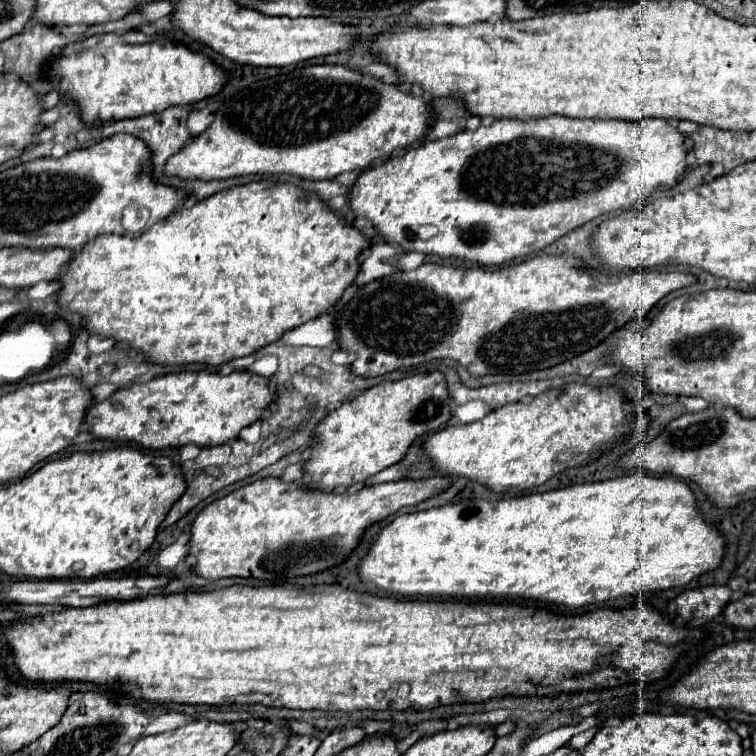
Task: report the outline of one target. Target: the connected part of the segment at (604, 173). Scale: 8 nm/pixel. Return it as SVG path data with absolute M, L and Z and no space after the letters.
M548 116L548 118L536 118L536 120L494 120L490 126L478 126L476 130L462 130L454 136L440 138L440 140L424 140L422 146L408 150L400 158L390 158L386 164L372 166L366 170L358 182L354 184L350 192L350 212L354 218L366 218L374 224L376 230L384 236L386 242L402 246L406 252L424 252L424 254L436 254L440 258L462 258L476 262L480 266L500 266L504 262L510 262L520 256L528 256L534 252L544 250L564 234L570 234L572 230L588 224L590 220L618 212L628 210L642 198L650 196L656 190L668 190L676 186L684 172L688 170L686 162L686 136L678 132L678 128L670 126L664 118L642 118L636 122L622 122L622 120L592 120L592 118L566 118L566 116Z

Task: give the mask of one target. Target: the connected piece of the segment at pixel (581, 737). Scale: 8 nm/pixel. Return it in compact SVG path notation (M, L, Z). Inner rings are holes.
M598 724L598 726L594 726L594 728L590 728L590 730L586 730L586 732L582 732L582 734L576 734L576 736L570 740L570 746L572 746L574 750L582 752L582 750L586 748L586 744L596 736L598 728L600 728L600 724Z

